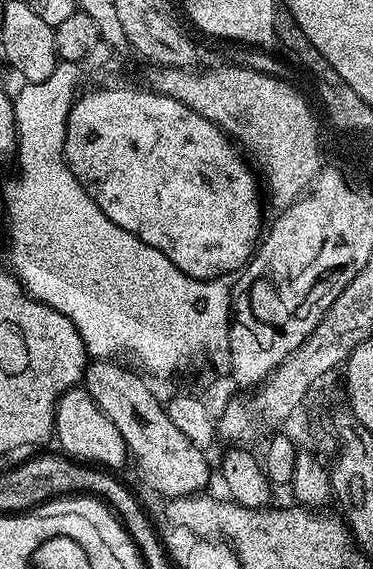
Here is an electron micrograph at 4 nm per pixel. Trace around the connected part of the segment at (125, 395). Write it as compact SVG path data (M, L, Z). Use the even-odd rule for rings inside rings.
M113 359L94 360L85 370L83 388L97 404L99 411L103 411L103 415L107 415L107 419L111 419L111 423L115 425L115 431L119 431L119 435L123 435L123 443L131 458L131 465L133 461L134 467L137 468L138 479L147 488L162 493L165 499L200 494L204 490L201 488L209 481L209 461L205 458L206 450L195 447L195 443L191 443L191 439L187 439L187 435L183 435L183 431L179 431L179 427L175 427L175 423L171 423L171 419L167 419L162 398L159 399L153 394L152 387L144 381L146 378L140 372L132 373L131 370L116 365L117 363Z

